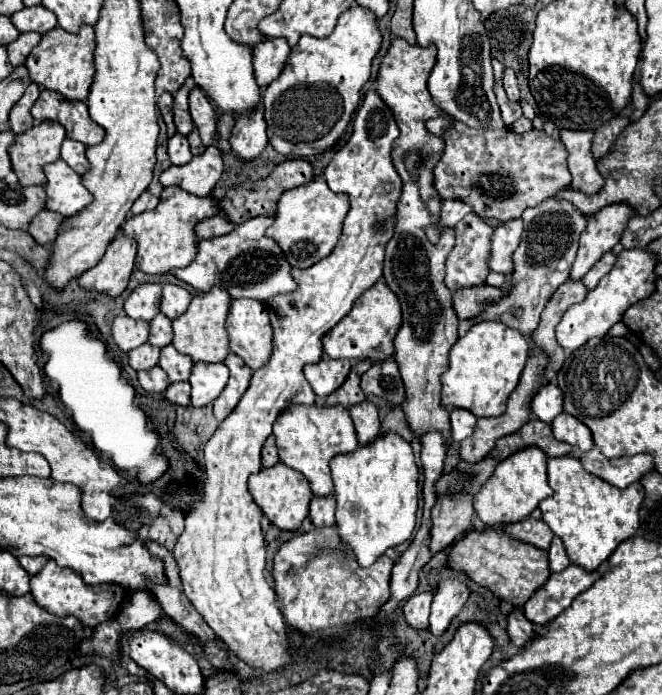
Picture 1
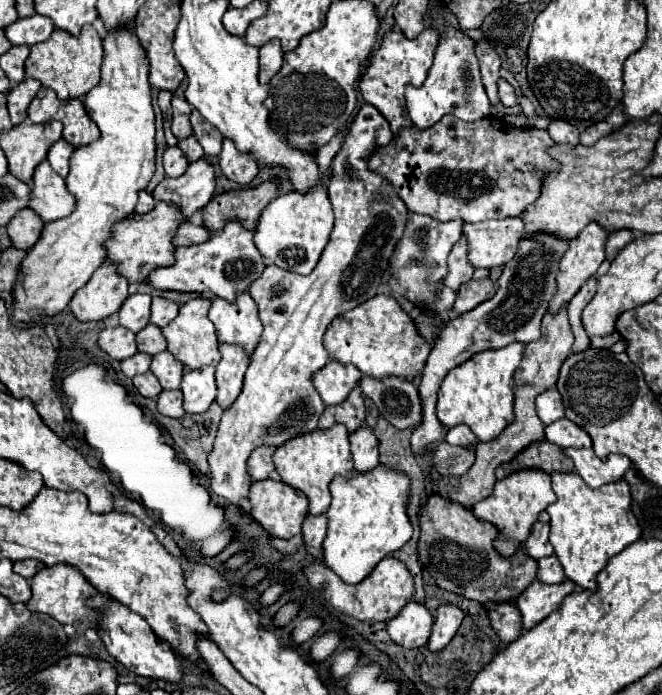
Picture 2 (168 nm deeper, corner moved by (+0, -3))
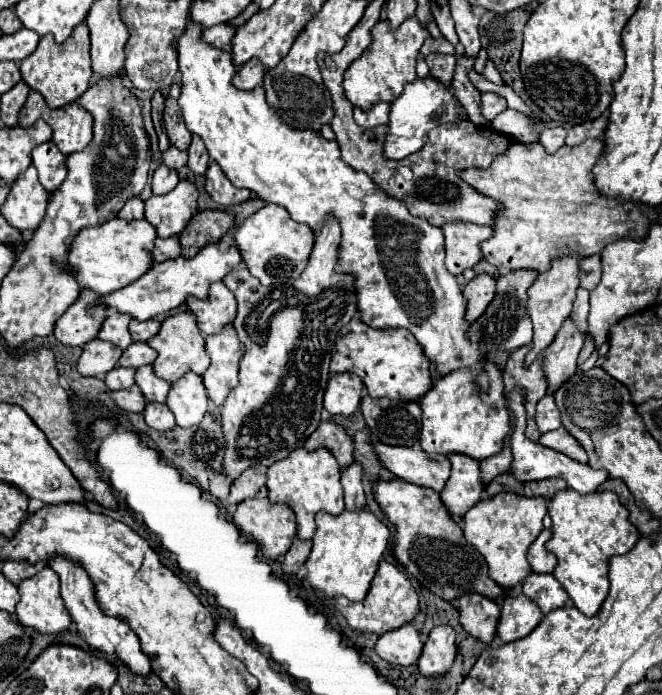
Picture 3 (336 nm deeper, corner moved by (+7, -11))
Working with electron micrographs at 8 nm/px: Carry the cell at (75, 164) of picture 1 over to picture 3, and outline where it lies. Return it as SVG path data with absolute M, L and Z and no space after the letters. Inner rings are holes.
M38 144L32 152L32 164L38 170L40 184L48 194L56 192L66 178L66 156L52 144Z

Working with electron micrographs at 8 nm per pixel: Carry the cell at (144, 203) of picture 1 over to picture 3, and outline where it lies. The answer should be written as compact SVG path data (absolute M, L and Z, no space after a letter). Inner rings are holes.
M130 198L124 208L118 212L118 218L124 218L124 220L138 220L138 218L144 218L144 202L140 198Z

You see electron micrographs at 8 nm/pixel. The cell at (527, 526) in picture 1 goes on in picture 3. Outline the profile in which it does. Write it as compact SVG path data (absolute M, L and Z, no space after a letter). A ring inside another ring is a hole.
M542 530L542 534L536 538L536 542L528 550L528 562L532 564L534 572L540 574L552 574L556 568L556 556L546 550L546 542L552 538L550 530Z

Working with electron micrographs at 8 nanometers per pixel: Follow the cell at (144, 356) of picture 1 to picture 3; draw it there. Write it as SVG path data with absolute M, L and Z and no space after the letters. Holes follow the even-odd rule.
M116 366L114 370L110 370L106 374L104 382L106 382L106 386L110 390L124 390L124 388L130 388L134 384L134 372L136 370L132 370L132 368L120 368L120 366Z

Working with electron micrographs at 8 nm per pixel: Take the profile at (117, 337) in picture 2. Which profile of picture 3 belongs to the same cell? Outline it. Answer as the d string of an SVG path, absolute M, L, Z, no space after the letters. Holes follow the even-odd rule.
M98 338L84 344L82 350L84 352L78 358L78 372L82 376L94 376L94 378L102 378L106 372L116 368L116 364L122 356L120 348L116 348L110 342L98 340Z

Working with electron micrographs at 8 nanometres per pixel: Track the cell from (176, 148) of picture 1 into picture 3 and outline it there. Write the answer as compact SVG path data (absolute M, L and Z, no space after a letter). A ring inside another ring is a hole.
M158 166L152 176L152 192L154 194L166 194L178 184L178 172L168 166Z

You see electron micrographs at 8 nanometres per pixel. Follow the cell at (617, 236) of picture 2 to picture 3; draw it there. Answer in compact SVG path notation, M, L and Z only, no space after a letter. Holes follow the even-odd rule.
M588 256L580 260L580 286L586 290L594 290L600 282L602 276L602 264L600 264L600 256Z

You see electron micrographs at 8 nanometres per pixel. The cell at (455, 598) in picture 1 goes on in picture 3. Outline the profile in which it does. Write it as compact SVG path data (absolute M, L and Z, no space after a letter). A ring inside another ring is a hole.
M436 626L430 636L428 642L424 644L422 656L418 660L418 670L422 676L428 678L436 678L436 676L444 676L454 658L456 658L456 642L454 642L454 630L450 626Z

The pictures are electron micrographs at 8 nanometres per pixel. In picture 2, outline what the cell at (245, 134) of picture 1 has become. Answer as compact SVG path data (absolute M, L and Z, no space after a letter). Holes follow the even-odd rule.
M223 140L223 150L219 154L219 166L229 180L239 182L239 184L251 182L259 172L257 160L247 152L239 152L235 144L231 144L231 140Z

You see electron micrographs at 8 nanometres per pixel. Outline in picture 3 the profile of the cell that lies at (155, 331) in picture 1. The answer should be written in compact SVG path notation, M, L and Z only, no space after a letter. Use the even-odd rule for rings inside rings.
M132 342L120 356L120 366L124 368L140 368L152 364L156 360L156 352L146 342Z

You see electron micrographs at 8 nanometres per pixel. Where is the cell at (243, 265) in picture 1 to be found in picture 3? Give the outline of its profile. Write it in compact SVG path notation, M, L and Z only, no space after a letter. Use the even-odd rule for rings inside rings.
M208 244L194 258L184 260L182 256L178 256L178 258L172 258L172 260L166 260L160 264L152 264L150 270L142 278L138 278L136 282L132 282L126 288L120 288L112 294L100 296L100 300L96 300L94 304L114 308L120 314L130 314L134 320L150 320L162 312L178 308L188 296L196 296L196 298L208 296L208 286L212 282L220 282L240 262L242 262L242 258L240 258L240 252L236 250L236 246L224 250L218 244Z

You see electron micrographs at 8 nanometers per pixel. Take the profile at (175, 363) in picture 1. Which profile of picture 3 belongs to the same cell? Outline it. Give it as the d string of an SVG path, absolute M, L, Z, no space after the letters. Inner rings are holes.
M142 366L136 370L136 384L140 386L140 390L148 402L166 402L170 384L162 378L156 378L154 370L150 366Z

